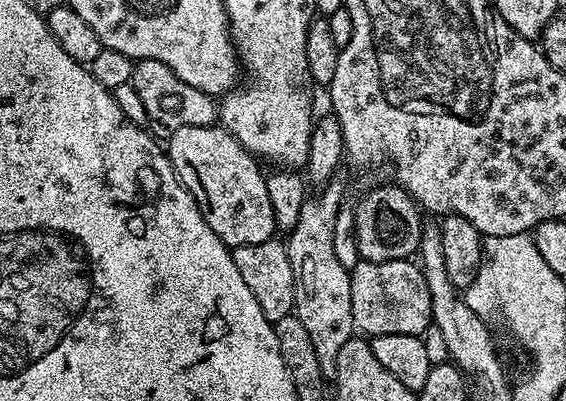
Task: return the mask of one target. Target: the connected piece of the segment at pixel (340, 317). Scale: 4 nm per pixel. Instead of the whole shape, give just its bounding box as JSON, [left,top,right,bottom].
[285,182,355,378]

